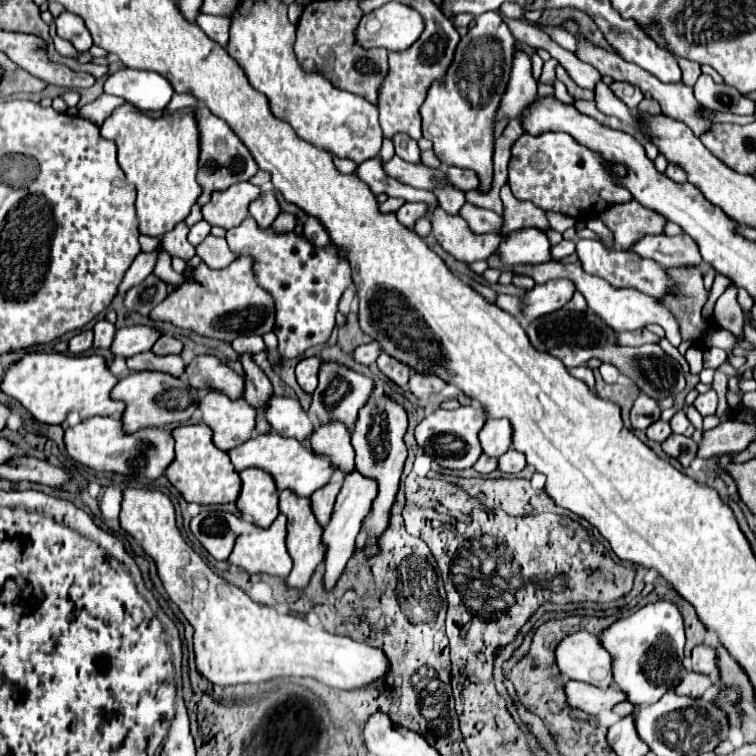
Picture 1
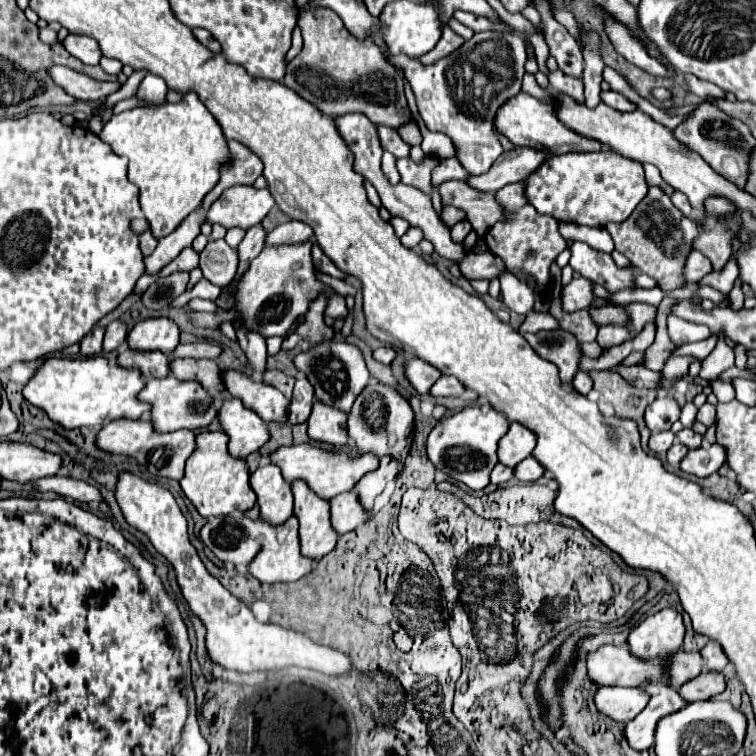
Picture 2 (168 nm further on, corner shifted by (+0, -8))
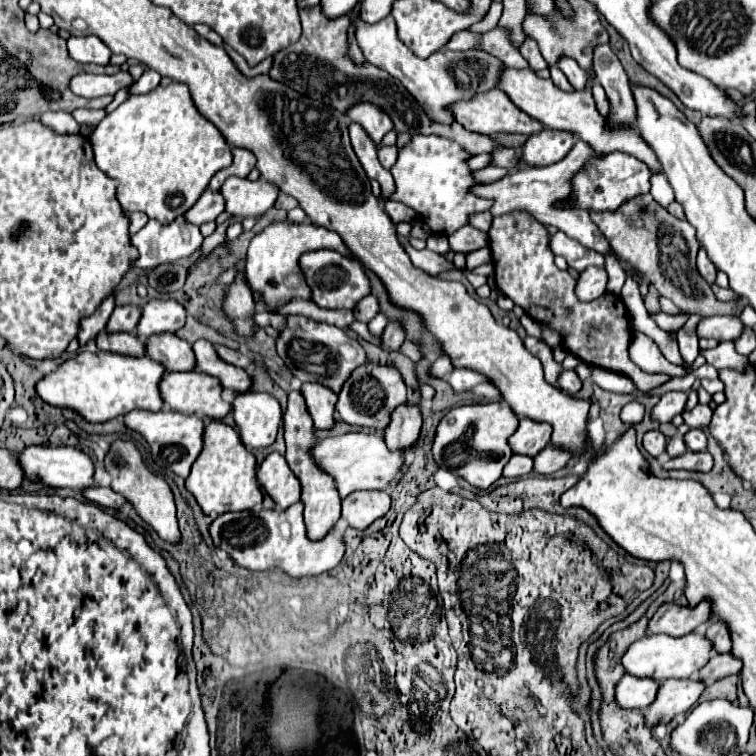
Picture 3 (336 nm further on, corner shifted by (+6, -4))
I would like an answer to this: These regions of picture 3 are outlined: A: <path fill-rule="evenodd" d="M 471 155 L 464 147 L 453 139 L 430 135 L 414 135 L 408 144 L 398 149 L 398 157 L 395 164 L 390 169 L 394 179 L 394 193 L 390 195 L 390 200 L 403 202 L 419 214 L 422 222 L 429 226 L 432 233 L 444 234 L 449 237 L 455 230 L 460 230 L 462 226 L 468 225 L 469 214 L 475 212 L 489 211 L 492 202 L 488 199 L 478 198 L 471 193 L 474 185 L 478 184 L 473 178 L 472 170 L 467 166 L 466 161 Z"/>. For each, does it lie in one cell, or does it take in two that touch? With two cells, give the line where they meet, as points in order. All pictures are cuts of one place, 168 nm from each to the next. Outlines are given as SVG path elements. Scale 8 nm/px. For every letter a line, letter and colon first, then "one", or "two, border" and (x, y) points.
A: one

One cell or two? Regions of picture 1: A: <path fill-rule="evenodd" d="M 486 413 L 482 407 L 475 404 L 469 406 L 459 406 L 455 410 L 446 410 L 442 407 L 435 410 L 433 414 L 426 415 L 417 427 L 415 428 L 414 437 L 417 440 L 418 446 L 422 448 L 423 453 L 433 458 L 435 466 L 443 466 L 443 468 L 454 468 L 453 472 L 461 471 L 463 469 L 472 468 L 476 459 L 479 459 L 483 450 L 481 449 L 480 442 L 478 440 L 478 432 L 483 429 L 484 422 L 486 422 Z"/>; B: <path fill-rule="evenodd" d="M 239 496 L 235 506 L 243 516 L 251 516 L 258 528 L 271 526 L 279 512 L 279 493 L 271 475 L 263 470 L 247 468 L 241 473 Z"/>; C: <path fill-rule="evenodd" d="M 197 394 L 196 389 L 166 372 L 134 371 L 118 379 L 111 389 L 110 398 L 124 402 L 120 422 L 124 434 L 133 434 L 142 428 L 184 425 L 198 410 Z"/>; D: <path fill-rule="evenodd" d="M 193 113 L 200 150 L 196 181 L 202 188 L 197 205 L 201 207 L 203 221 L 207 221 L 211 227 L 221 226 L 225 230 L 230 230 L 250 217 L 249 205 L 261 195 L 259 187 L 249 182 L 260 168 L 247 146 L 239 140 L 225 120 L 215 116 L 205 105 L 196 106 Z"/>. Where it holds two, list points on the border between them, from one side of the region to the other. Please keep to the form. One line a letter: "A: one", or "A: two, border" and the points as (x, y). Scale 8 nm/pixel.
A: one
B: one
C: one
D: two, border (248, 181), (238, 181), (223, 189), (216, 189), (201, 207)

